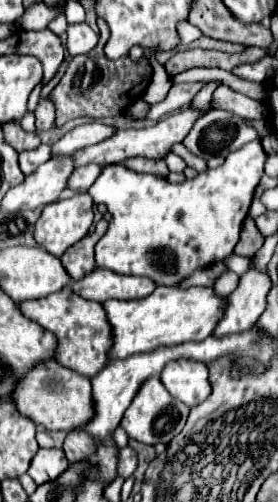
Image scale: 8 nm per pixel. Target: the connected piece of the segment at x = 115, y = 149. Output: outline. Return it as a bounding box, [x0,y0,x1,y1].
[72,111,200,167]

